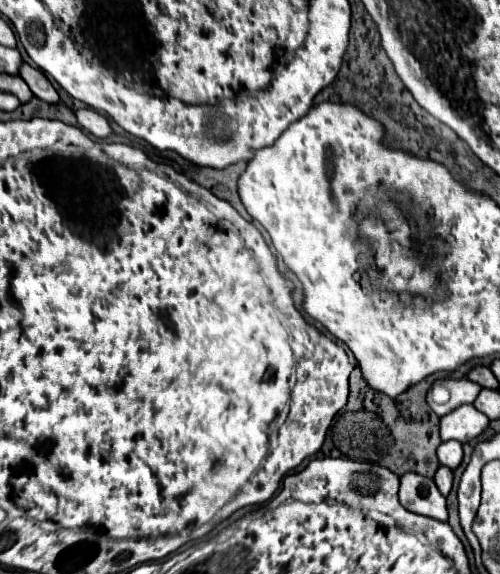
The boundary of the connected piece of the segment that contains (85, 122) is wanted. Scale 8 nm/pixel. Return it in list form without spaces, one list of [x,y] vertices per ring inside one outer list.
[[[76,110],[76,118],[78,118],[78,124],[86,132],[94,134],[96,138],[108,138],[108,136],[114,134],[110,122],[102,114],[98,114],[94,110]]]

